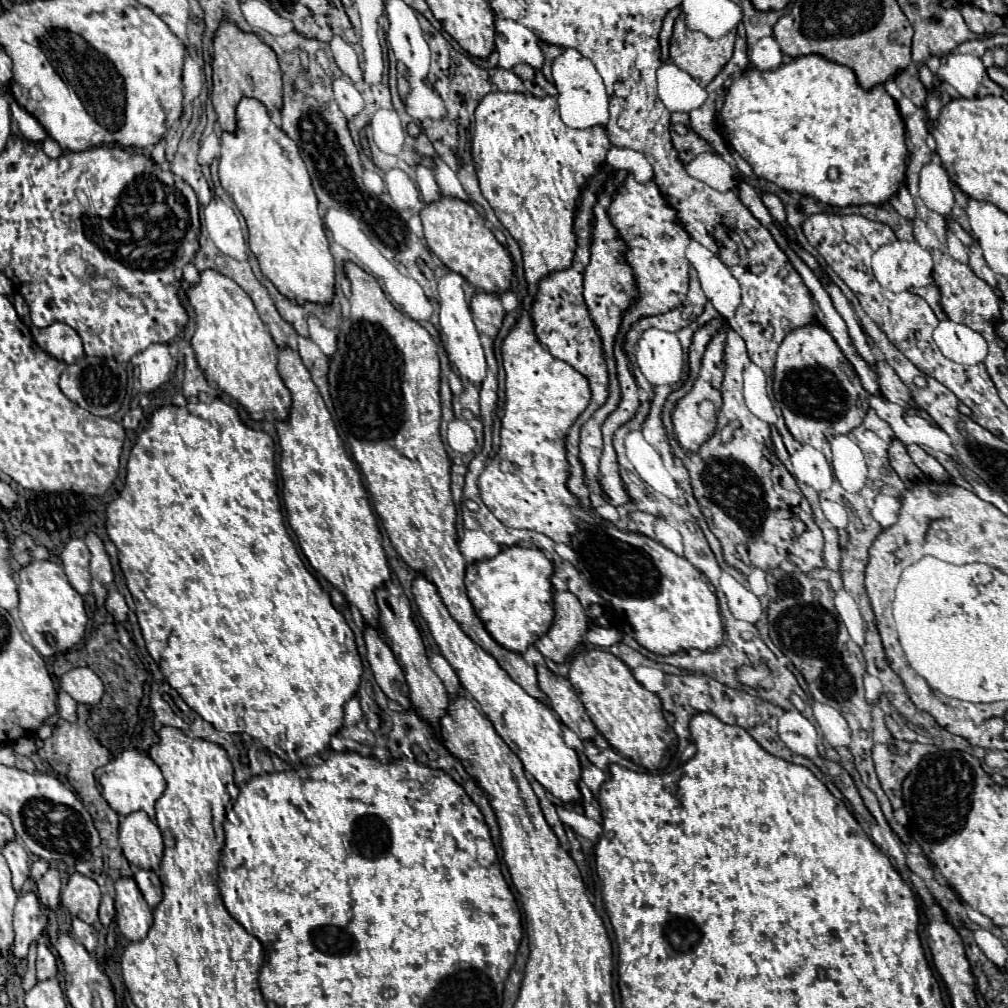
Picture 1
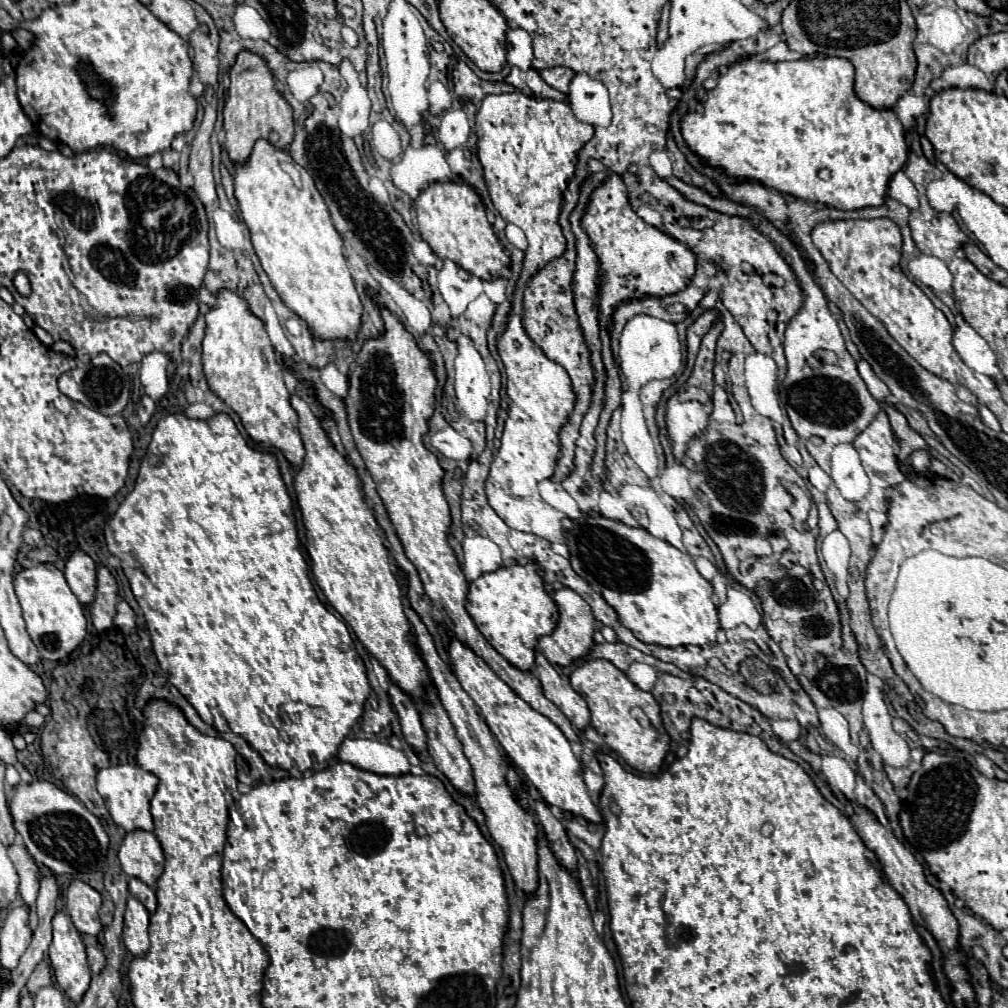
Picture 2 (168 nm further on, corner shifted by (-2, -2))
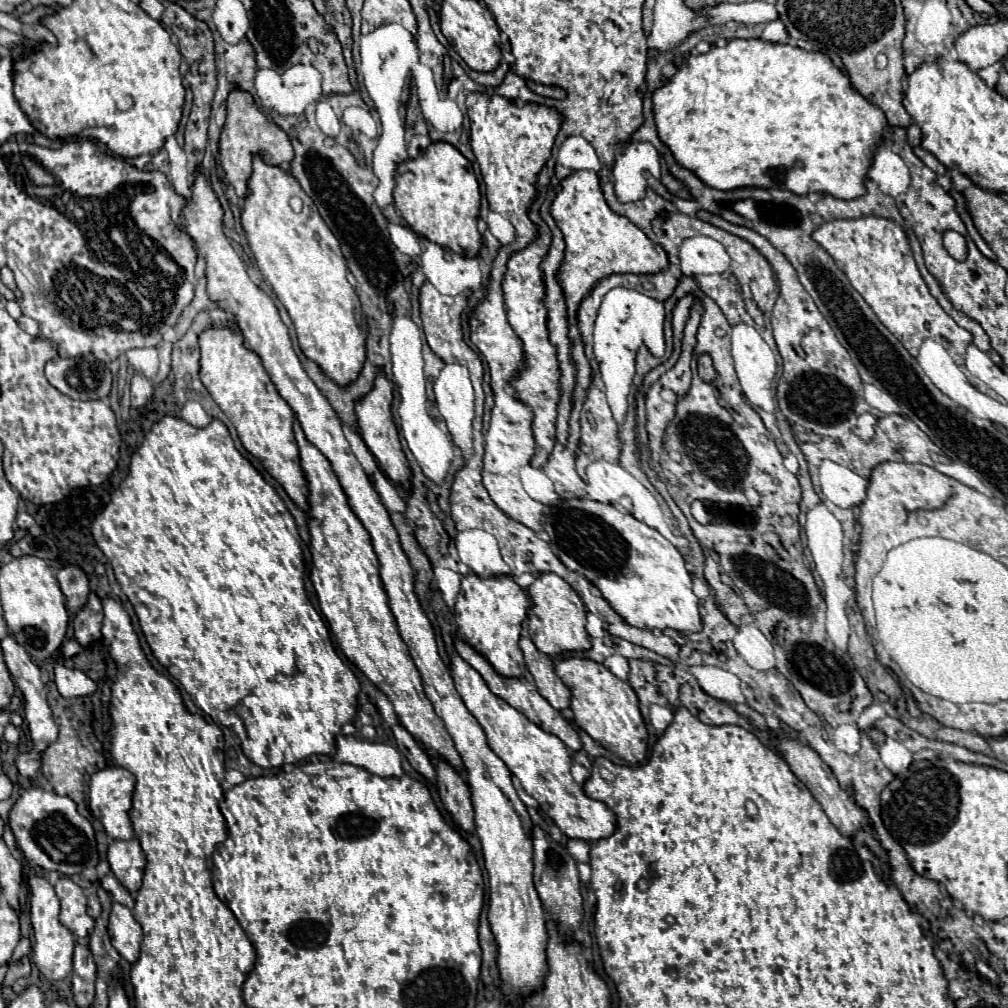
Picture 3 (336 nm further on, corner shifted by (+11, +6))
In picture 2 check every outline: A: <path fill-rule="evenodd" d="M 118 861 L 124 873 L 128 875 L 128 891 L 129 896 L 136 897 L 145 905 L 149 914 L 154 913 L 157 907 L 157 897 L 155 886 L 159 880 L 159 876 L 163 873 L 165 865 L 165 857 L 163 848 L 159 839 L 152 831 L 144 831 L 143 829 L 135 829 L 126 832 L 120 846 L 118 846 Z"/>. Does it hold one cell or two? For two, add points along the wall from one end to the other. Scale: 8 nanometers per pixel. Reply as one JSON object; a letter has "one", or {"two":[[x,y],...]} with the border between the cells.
{"A":{"two":[[129,877],[136,876],[154,888]]}}

